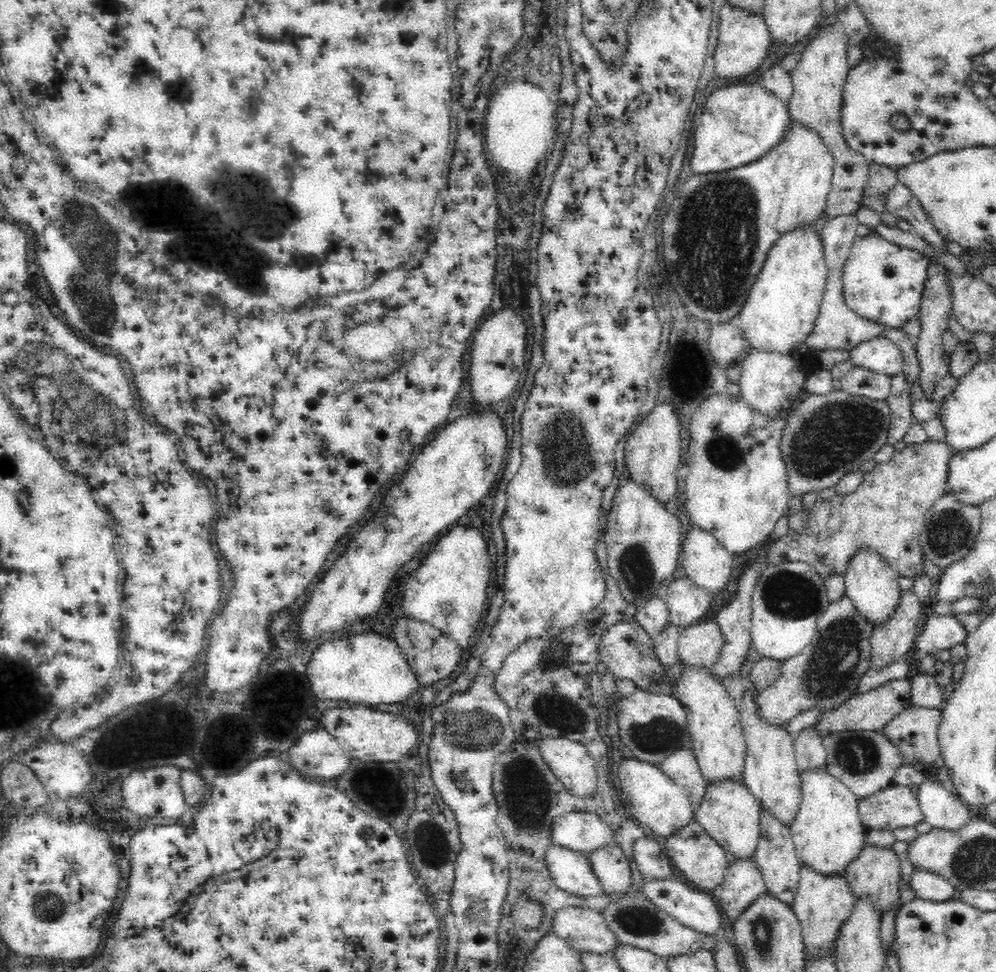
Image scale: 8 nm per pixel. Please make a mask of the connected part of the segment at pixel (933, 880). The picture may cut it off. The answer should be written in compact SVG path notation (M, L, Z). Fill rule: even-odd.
M914 871L910 885L915 896L921 900L950 902L958 896L958 892L952 884L944 881L942 877L926 871Z

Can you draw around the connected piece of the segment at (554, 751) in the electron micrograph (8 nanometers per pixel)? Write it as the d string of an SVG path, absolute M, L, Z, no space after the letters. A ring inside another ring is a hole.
M544 736L538 740L542 759L554 774L576 795L589 795L595 791L596 773L586 748L560 736Z

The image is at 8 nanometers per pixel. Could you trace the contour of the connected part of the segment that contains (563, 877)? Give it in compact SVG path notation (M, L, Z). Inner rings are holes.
M550 843L544 856L552 883L559 890L582 897L604 894L584 853Z

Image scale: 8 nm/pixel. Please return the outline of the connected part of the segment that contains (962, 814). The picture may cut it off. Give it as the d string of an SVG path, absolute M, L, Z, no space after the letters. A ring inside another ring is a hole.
M924 780L918 786L916 797L925 821L933 829L956 832L972 822L972 809L963 805L942 783Z

